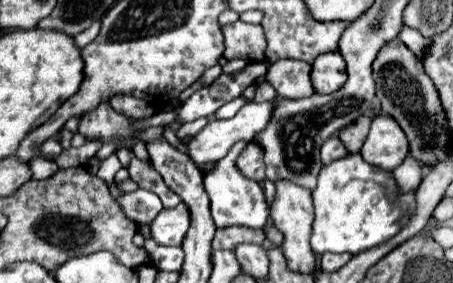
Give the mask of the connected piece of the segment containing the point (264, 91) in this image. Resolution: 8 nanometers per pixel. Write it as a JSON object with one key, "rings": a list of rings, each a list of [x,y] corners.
{"rings":[[[262,81],[258,87],[256,87],[256,95],[254,95],[254,101],[256,103],[264,103],[264,101],[272,101],[276,99],[276,89],[272,89],[272,85],[268,85],[266,81]]]}

